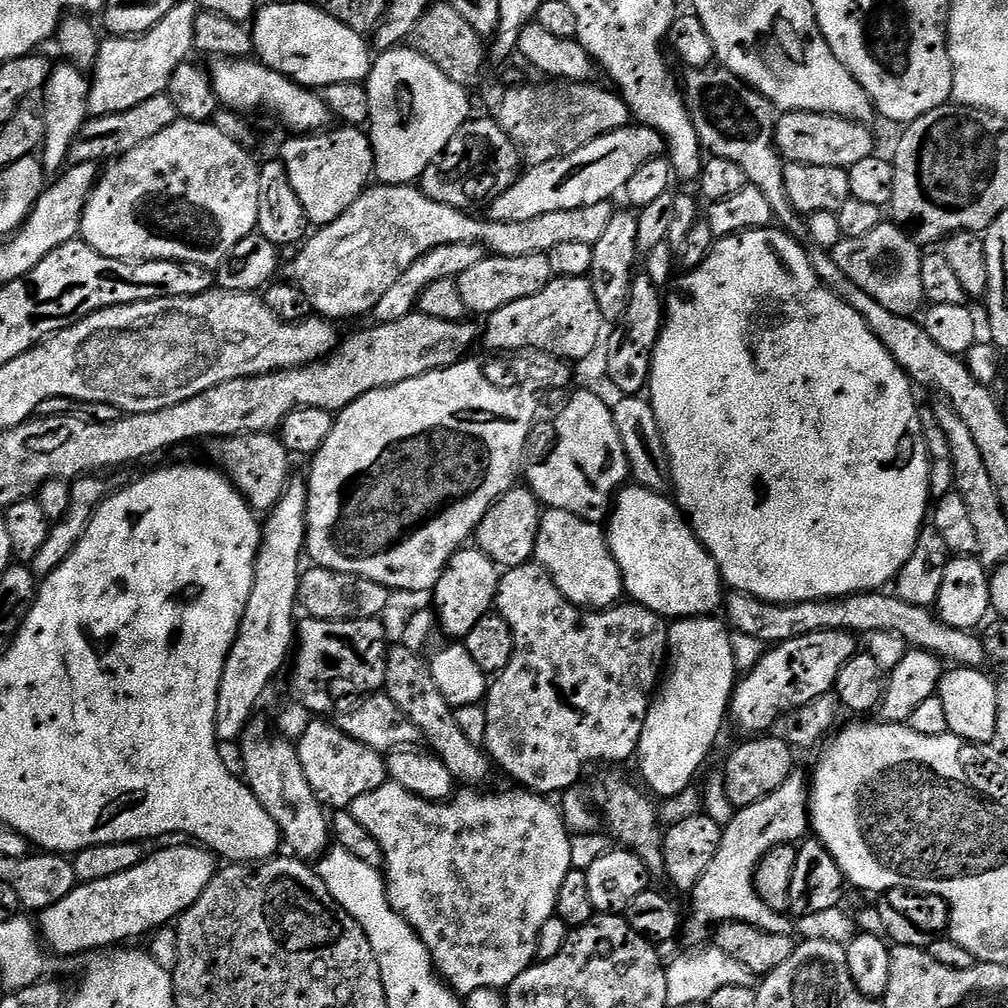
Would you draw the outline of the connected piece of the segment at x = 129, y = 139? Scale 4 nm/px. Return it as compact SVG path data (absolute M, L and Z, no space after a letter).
M166 94L146 98L146 102L134 106L134 110L122 110L122 114L92 116L84 121L84 125L78 130L76 140L72 143L71 163L99 165L100 160L119 160L127 152L134 150L134 146L142 146L142 142L154 138L154 134L162 134L162 130L166 130L166 126L173 124L177 118L174 102L170 102Z

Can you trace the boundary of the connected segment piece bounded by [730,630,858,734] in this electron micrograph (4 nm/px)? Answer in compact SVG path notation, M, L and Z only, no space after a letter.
M826 630L769 647L760 661L739 677L732 692L731 723L748 732L744 734L764 734L775 729L772 727L779 725L789 713L833 691L842 666L858 651L856 640L853 633Z

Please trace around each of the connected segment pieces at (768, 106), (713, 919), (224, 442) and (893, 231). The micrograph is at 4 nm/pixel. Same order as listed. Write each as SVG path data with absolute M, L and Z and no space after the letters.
M723 66L693 68L682 76L684 104L692 115L694 130L698 130L700 143L712 156L738 162L746 170L749 184L758 186L772 204L775 223L789 236L803 237L806 232L806 220L788 201L786 194L786 163L776 148L776 122L778 109L761 92L755 92L733 72Z
M793 770L762 802L754 802L754 806L746 806L739 809L728 825L724 826L722 834L722 846L718 846L718 854L714 854L714 862L702 874L698 886L690 894L692 900L692 917L686 920L686 936L696 942L704 942L710 936L713 926L729 924L731 920L737 920L750 926L758 926L758 930L766 930L770 934L786 934L792 936L794 924L785 913L770 910L762 898L758 898L754 886L754 874L758 862L774 846L783 844L796 844L803 841L810 832L810 817L808 814L808 802L810 799L810 780L803 776L800 770Z
M253 432L242 436L225 436L211 445L215 467L223 471L239 490L241 496L257 514L267 514L278 506L284 491L288 489L290 453L275 435L267 432Z
M892 222L880 224L870 234L862 234L862 238L845 238L840 245L831 249L830 254L842 270L846 270L846 278L857 286L862 286L874 302L882 302L886 310L894 314L915 317L926 301L922 290L922 248L903 228Z

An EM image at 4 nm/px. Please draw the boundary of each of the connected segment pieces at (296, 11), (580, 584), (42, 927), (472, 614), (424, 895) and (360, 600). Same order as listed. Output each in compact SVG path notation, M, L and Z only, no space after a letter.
M315 3L268 4L265 8L263 5L251 21L250 27L255 59L303 88L323 90L326 86L334 86L334 82L359 84L367 81L368 71L372 69L374 56L370 51L369 41L361 33L350 30L350 26L338 22L338 18L317 8Z
M550 508L541 515L534 560L552 575L558 590L562 590L565 598L578 608L611 608L621 603L625 595L624 579L618 562L612 556L605 529L566 510Z
M192 842L184 843L188 844L176 844L173 848L164 848L161 852L154 853L153 856L152 853L145 855L144 860L134 866L134 870L114 874L114 878L102 878L99 882L89 884L77 883L74 891L66 894L62 902L39 913L38 935L43 947L49 953L57 952L60 956L83 957L85 954L96 954L125 942L136 942L139 936L147 937L175 921L187 908L194 906L194 902L198 902L202 890L210 886L218 871L217 857L207 847L197 846Z
M465 546L459 552L455 552L434 589L434 597L436 596L434 612L438 617L439 631L441 628L446 635L452 636L448 638L468 636L470 630L474 630L474 625L493 611L500 577L498 565L479 548Z
M386 782L378 790L362 794L362 798L352 803L350 811L354 814L354 818L358 818L358 822L362 822L362 826L366 826L366 830L370 830L370 834L374 834L374 838L382 846L384 855L382 875L386 881L390 906L416 931L418 938L432 955L440 979L453 992L467 998L470 994L474 994L474 990L487 988L506 990L512 985L514 978L518 978L518 974L532 967L536 960L538 934L542 934L542 926L546 926L546 922L550 922L550 918L555 916L558 890L562 890L562 882L566 882L566 874L573 871L574 864L572 864L573 837L564 824L564 813L555 803L551 804L548 801L551 799L547 795L530 792L527 788L519 786L512 786L509 792L480 792L484 790L477 790L472 786L460 791L457 791L447 802L433 802L418 798L402 786Z
M308 566L300 574L299 607L304 608L313 620L326 622L342 622L343 620L380 620L387 610L393 593L378 582L370 582L370 578L362 578L358 574L346 574L329 568Z

